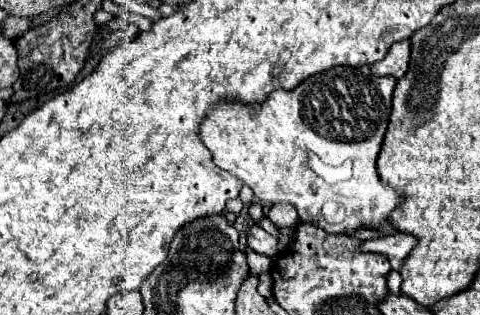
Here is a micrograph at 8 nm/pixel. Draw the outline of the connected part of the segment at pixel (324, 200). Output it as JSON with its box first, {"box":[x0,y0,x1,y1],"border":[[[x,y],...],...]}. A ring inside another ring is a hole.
{"box":[200,66,400,234],"border":[[[336,66],[306,78],[294,90],[274,90],[262,104],[252,106],[238,100],[216,104],[206,112],[200,124],[200,138],[212,152],[214,162],[250,186],[260,202],[290,202],[296,206],[302,222],[314,224],[326,232],[350,234],[362,226],[382,224],[394,206],[400,204],[400,196],[390,186],[382,184],[376,172],[376,158],[388,126],[394,86],[396,78],[376,76],[370,72],[370,66]],[[340,104],[356,104],[356,114],[346,112],[348,108],[342,110]],[[320,112],[334,114],[326,118]],[[278,132],[290,132],[280,146]]]}

